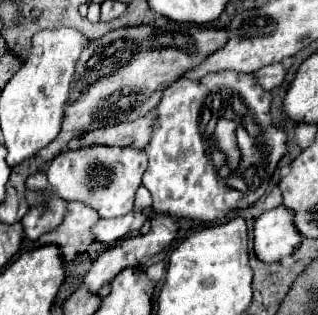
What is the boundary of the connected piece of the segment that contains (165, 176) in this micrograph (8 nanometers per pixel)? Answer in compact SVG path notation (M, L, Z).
M233 70L215 72L215 74L201 78L199 82L181 78L179 82L171 84L163 92L161 102L155 108L157 124L153 126L151 140L145 146L149 166L143 176L143 186L153 196L155 212L169 214L175 218L191 218L191 220L199 220L199 222L219 222L231 210L249 208L265 194L269 180L261 182L259 188L249 190L249 192L239 192L239 190L233 190L233 188L227 188L225 184L221 184L217 178L213 160L201 140L199 116L201 116L201 108L205 106L205 98L223 88L235 86L235 82L229 82L229 78L233 74L241 74L241 72L233 72Z

